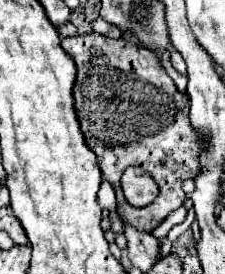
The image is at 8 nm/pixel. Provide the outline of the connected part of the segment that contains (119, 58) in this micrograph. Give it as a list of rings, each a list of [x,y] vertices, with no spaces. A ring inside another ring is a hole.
[[[88,33],[62,39],[62,47],[78,67],[74,99],[86,145],[96,153],[102,177],[110,181],[116,191],[120,217],[128,225],[152,233],[182,205],[182,181],[198,175],[202,145],[188,117],[190,99],[178,91],[160,65],[158,55],[130,39],[110,39]],[[130,165],[148,171],[160,189],[158,199],[142,209],[128,205],[120,189],[120,177]]]

